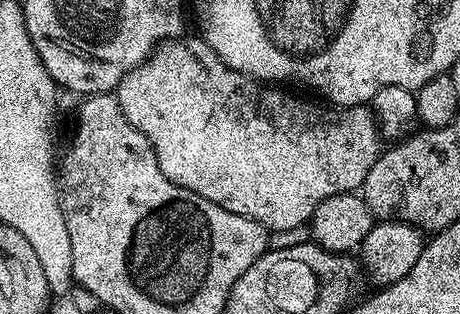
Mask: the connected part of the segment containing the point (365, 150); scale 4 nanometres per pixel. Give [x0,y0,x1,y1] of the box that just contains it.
[117,41,381,233]

